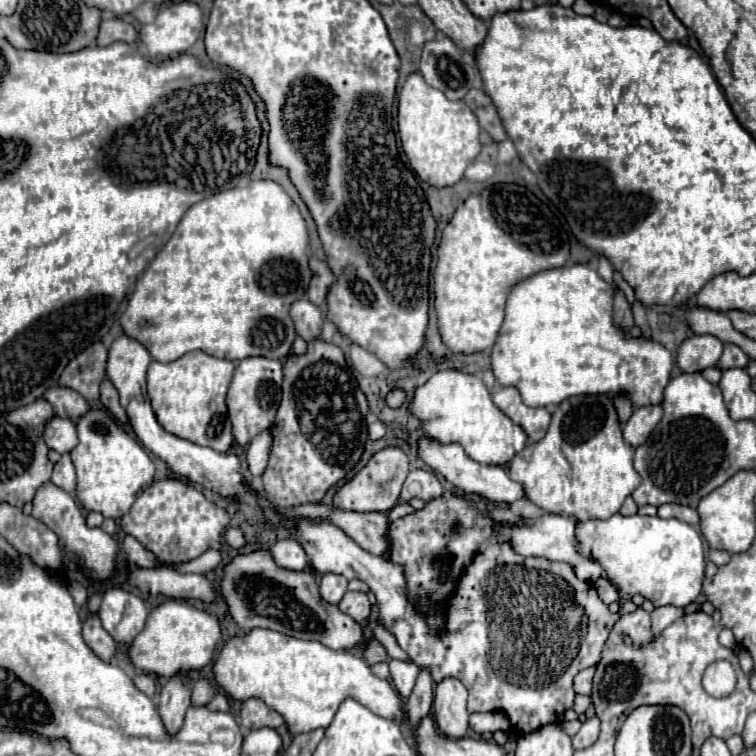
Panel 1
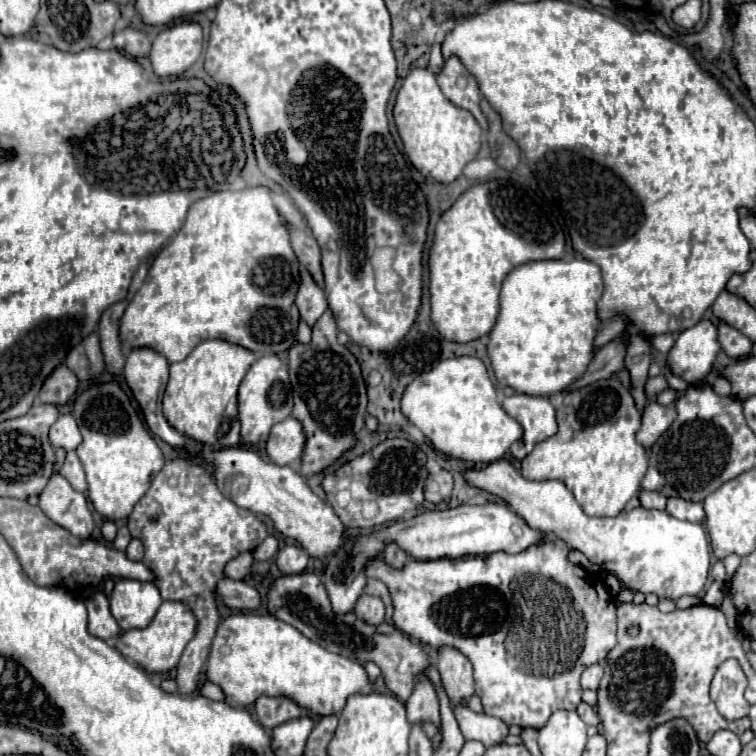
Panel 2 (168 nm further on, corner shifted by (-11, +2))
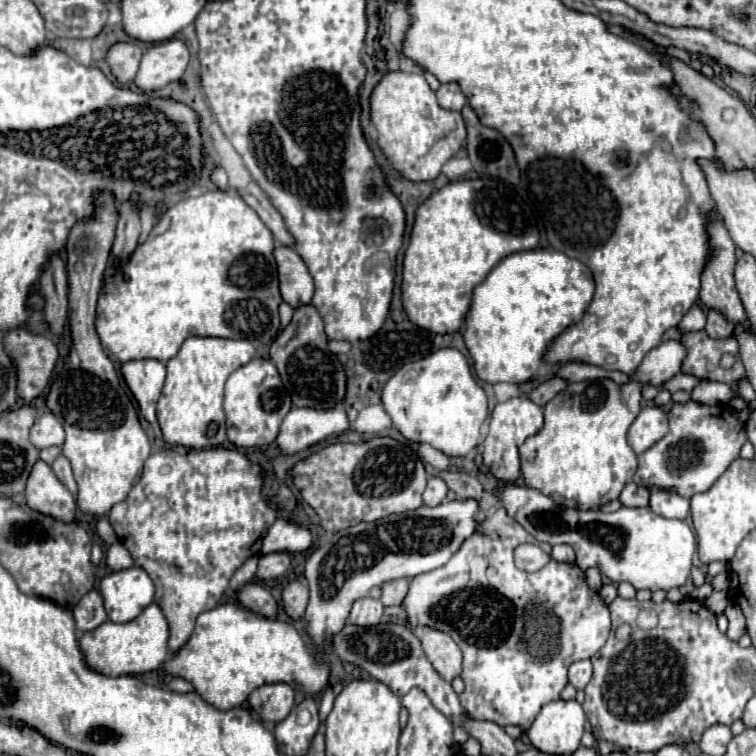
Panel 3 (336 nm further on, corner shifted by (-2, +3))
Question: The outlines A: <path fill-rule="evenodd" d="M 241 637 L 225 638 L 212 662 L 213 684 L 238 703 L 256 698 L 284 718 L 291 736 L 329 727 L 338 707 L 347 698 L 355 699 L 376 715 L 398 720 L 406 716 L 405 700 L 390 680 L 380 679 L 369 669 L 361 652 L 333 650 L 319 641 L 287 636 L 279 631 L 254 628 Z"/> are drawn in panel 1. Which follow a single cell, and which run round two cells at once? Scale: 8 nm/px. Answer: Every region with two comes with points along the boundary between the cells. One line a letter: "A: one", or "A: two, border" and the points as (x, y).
A: one

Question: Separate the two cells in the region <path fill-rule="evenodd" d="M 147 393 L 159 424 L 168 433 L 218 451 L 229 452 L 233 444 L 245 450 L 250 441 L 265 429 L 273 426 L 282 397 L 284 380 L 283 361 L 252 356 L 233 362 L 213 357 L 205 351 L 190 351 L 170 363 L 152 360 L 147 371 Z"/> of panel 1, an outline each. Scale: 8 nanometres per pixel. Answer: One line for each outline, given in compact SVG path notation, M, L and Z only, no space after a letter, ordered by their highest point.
M190 351L170 363L152 360L147 371L147 393L159 424L168 433L218 451L229 452L235 444L228 419L226 395L236 362L213 357L205 351Z
M252 356L236 362L235 374L227 390L226 404L234 442L242 449L245 450L261 431L273 426L282 397L283 380L282 360Z

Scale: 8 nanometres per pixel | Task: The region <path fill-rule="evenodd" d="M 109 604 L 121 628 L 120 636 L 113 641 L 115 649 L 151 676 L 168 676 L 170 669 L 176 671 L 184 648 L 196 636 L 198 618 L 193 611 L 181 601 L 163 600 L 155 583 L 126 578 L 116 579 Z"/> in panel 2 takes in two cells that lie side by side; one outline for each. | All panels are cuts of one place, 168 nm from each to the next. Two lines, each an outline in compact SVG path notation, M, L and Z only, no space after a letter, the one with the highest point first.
M116 579L109 596L110 612L121 632L148 627L161 603L163 599L155 583L134 579Z
M163 600L148 627L121 632L113 645L127 660L142 667L147 674L154 676L153 673L162 673L158 676L168 676L170 669L176 671L184 648L196 636L197 627L198 618L187 605L181 601Z

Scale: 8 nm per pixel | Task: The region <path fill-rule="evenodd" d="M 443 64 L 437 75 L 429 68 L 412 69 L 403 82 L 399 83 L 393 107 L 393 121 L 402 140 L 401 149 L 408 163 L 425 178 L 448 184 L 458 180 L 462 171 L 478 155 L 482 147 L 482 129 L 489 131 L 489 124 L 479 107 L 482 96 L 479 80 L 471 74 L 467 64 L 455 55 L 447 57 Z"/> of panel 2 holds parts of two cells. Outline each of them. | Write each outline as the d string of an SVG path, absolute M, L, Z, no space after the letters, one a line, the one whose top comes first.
M458 56L447 57L443 64L440 73L436 75L436 81L444 96L457 107L470 111L481 129L489 131L488 120L479 107L482 96L479 80L471 74L467 64Z
M429 68L412 69L403 82L399 83L393 108L393 121L402 140L401 149L406 155L406 160L425 178L432 178L445 184L458 180L462 171L478 155L482 147L482 129L474 115L470 111L457 107L444 96L436 81L436 75Z

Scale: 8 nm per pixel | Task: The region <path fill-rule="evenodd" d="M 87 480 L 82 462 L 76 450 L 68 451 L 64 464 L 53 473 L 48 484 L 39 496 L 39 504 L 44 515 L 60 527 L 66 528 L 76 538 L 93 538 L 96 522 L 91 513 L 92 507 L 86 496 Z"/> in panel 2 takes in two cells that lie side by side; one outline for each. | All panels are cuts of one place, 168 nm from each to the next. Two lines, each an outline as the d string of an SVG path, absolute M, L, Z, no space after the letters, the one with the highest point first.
M76 450L68 451L64 464L57 470L62 477L66 478L73 489L80 493L87 494L87 480L82 462L76 454Z
M54 472L39 496L44 515L76 538L93 538L96 522L87 496L72 488L69 481Z

